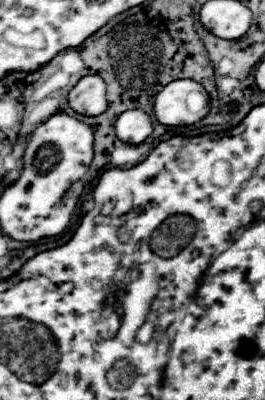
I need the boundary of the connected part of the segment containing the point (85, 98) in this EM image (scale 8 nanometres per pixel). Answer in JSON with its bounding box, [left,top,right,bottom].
[69,74,107,116]

